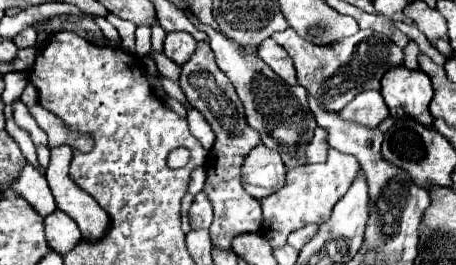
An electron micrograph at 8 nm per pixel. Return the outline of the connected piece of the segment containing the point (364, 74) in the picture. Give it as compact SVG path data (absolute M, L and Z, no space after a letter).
M293 28L277 32L271 38L293 58L297 84L315 96L315 100L319 100L319 104L323 104L323 108L329 112L341 112L359 92L379 90L383 74L389 68L403 64L403 50L395 46L387 36L373 30L359 30L355 36L343 38L329 46L315 46L297 36Z

